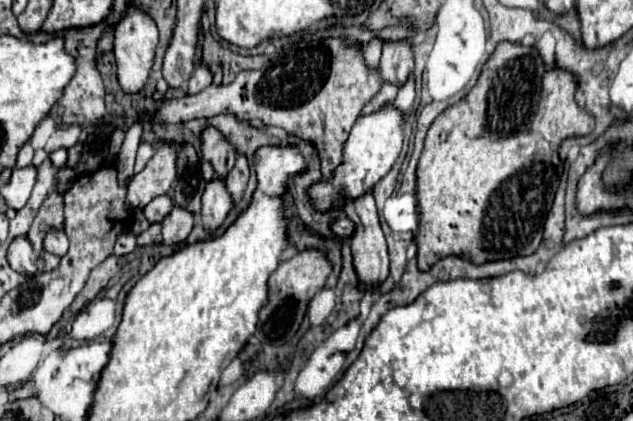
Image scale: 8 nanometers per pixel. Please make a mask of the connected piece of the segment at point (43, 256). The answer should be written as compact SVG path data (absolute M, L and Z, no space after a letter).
M47 251L39 253L39 271L51 271L57 265L59 265L59 257L55 257L53 253L47 253Z

